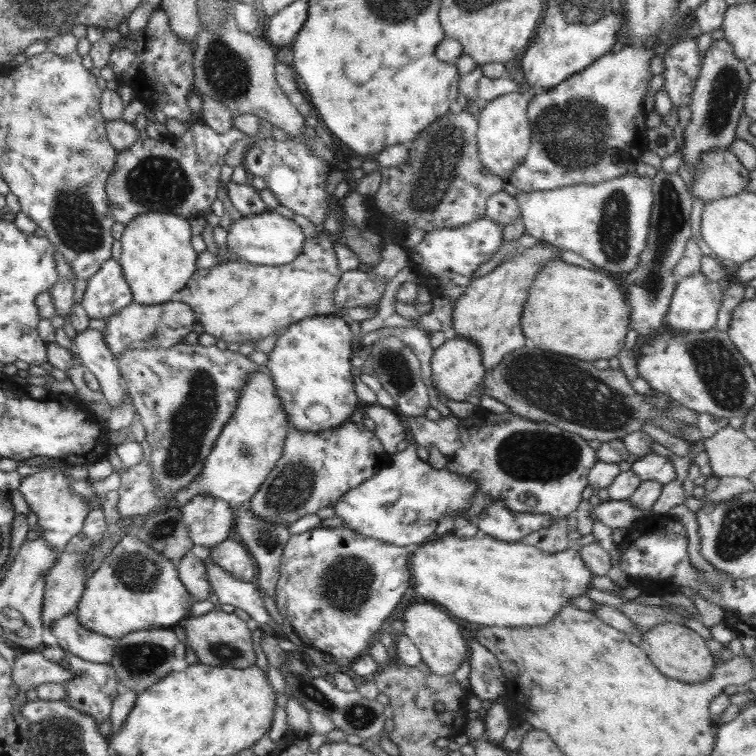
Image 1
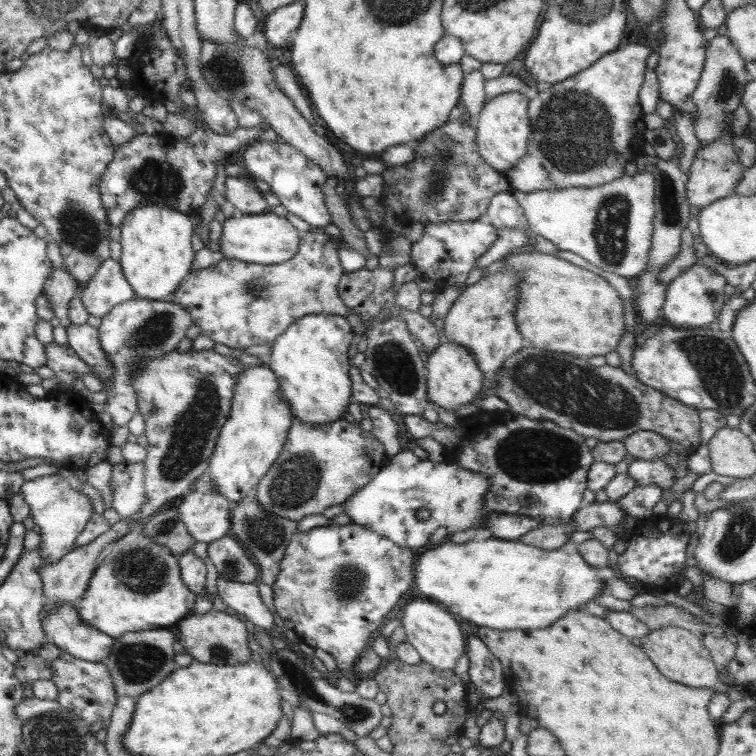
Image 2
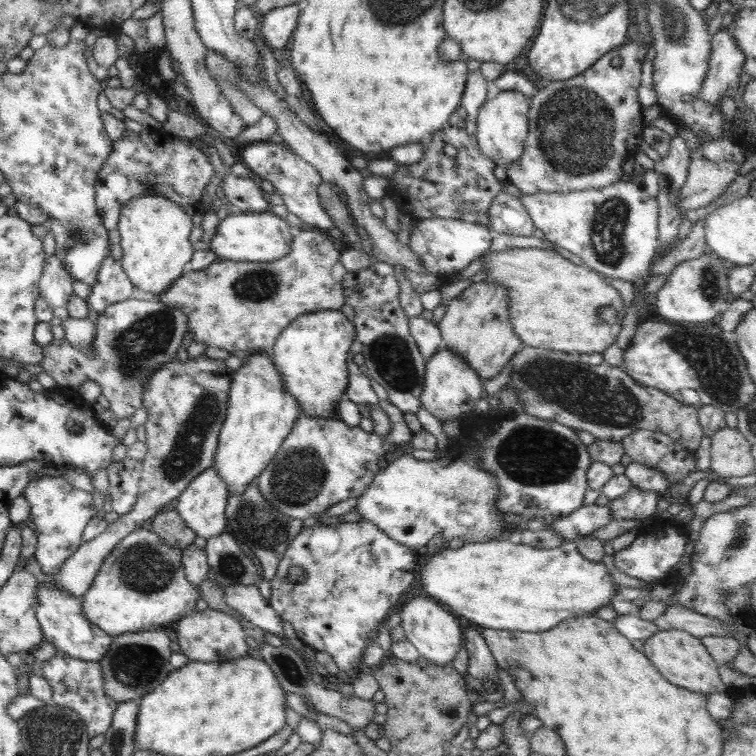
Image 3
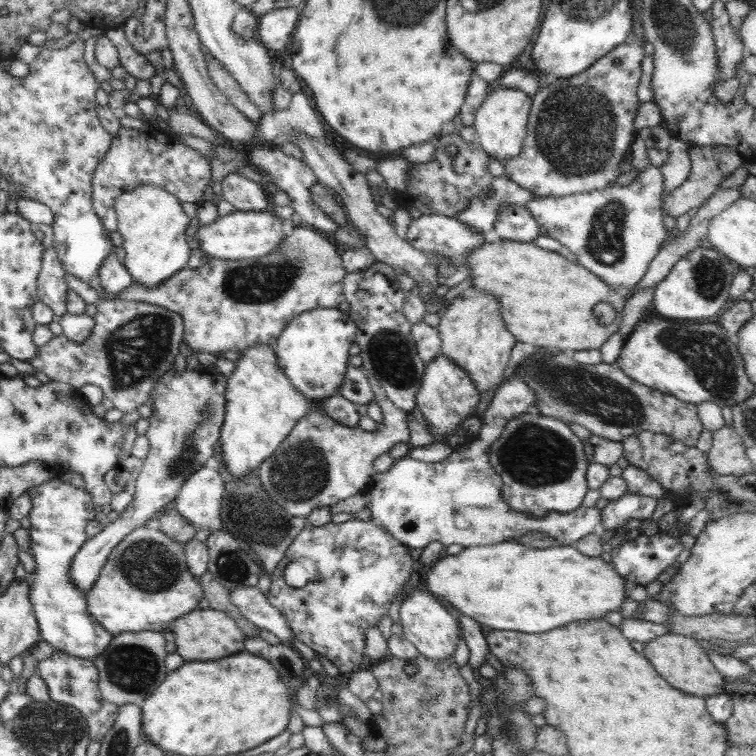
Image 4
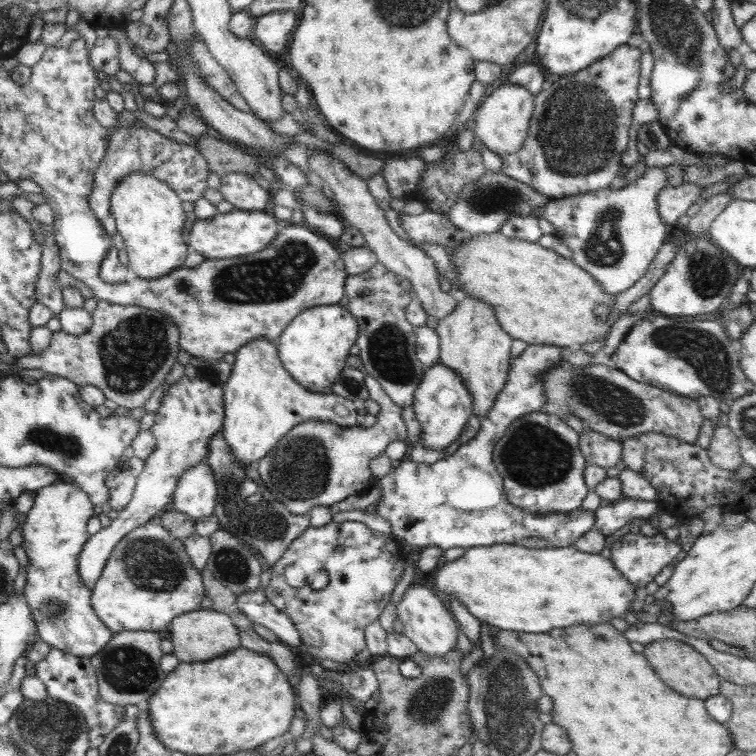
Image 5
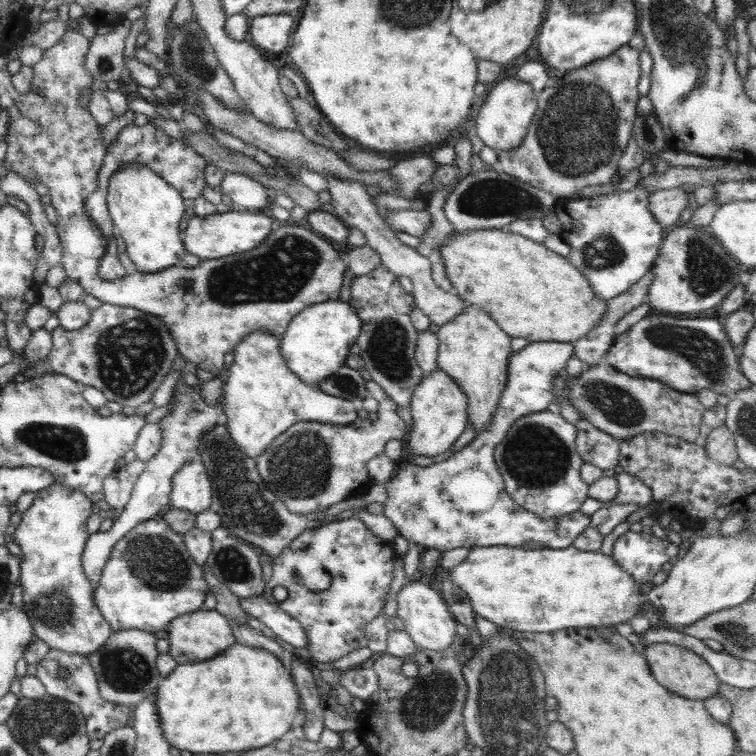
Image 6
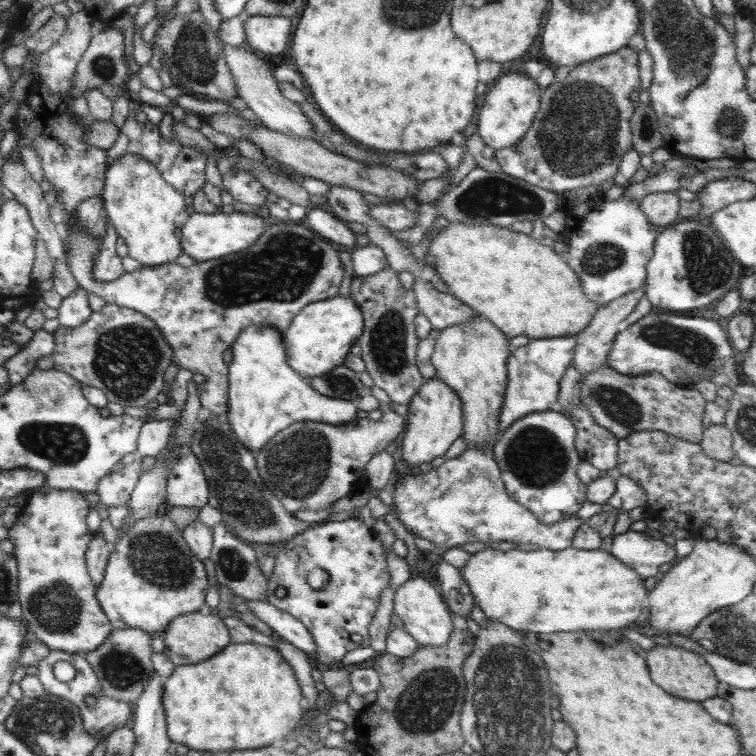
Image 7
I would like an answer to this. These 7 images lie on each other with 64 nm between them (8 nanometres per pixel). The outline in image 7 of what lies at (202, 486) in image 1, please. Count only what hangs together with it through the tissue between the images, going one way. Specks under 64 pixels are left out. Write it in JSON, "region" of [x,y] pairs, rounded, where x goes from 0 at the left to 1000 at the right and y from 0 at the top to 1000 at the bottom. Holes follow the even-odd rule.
{"region":[[[333,430],[319,437],[306,458],[299,548],[307,573],[328,598],[341,598],[365,574],[389,558],[410,556],[447,562],[472,552],[464,530],[435,526],[413,515],[407,503],[381,484],[374,443],[358,431]]]}

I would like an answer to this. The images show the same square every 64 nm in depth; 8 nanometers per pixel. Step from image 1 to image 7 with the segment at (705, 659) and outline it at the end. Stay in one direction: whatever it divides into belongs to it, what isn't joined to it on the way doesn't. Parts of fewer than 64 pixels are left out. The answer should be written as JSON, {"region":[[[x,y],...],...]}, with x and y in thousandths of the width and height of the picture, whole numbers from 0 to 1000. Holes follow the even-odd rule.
{"region":[[[889,852],[885,854],[868,853],[854,864],[853,876],[857,880],[861,898],[873,910],[884,914],[884,918],[918,929],[929,929],[948,918],[951,899],[943,884],[931,874],[929,868]]]}

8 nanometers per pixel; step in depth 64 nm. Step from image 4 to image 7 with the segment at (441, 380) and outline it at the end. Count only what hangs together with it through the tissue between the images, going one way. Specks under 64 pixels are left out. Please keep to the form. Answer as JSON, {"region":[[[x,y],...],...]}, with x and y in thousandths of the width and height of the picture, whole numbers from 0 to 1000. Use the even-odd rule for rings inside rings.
{"region":[[[579,499],[562,504],[540,537],[542,548],[537,553],[537,569],[526,587],[532,591],[529,603],[533,614],[542,616],[544,622],[553,623],[556,614],[589,603],[595,590],[611,577],[614,546],[608,525]]]}

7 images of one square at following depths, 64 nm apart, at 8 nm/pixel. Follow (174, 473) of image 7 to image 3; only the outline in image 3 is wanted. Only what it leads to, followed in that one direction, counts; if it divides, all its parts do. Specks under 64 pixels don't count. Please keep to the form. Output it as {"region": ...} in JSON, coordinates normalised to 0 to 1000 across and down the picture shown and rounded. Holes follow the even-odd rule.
{"region":[[[275,618],[249,639],[228,671],[261,709],[275,714],[294,705],[300,697],[299,667],[303,655],[300,647],[298,638],[292,635],[283,619]]]}

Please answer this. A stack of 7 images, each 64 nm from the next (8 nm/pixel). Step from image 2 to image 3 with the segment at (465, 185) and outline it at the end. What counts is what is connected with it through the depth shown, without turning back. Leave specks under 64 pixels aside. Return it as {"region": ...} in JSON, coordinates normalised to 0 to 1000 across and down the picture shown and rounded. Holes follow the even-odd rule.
{"region":[[[594,164],[582,175],[575,175],[571,185],[561,190],[561,209],[556,214],[540,217],[530,221],[513,241],[511,263],[521,265],[529,280],[545,286],[549,291],[565,290],[571,287],[602,288],[620,291],[627,283],[643,283],[647,278],[653,261],[665,251],[667,239],[657,238],[653,231],[653,213],[642,208],[632,193],[628,179],[616,176],[614,168],[599,168]],[[589,190],[598,190],[606,202],[603,208],[589,208],[586,194]]]}

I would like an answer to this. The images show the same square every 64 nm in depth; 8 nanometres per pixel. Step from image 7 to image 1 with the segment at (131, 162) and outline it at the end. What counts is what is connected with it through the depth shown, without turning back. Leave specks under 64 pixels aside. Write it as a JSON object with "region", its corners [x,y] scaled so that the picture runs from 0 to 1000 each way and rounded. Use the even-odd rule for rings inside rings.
{"region":[[[192,280],[168,294],[161,312],[159,352],[176,386],[176,398],[189,403],[231,397],[259,354],[261,335],[251,324],[249,290],[221,280]]]}

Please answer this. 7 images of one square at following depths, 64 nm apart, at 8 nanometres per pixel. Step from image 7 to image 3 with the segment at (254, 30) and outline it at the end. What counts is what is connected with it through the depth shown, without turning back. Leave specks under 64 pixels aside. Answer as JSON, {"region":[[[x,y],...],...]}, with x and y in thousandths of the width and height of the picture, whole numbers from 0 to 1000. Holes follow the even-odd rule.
{"region":[[[394,7],[374,8],[344,21],[343,45],[356,63],[376,63],[394,34]]]}

